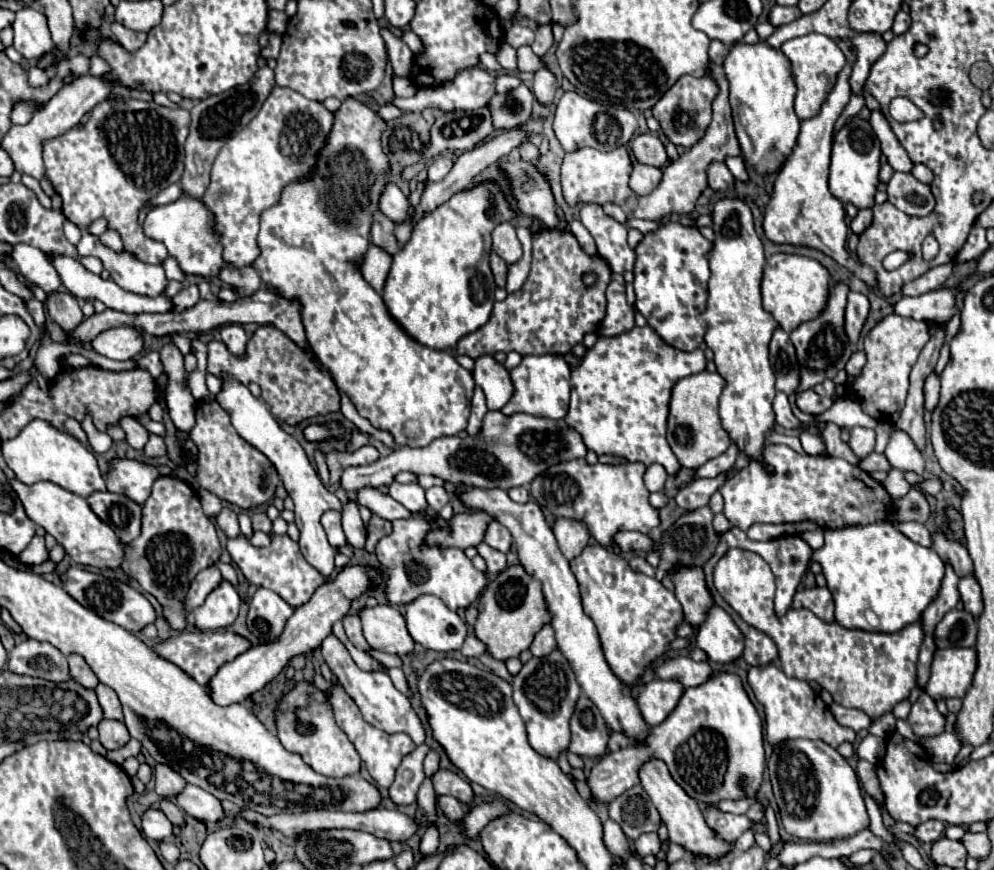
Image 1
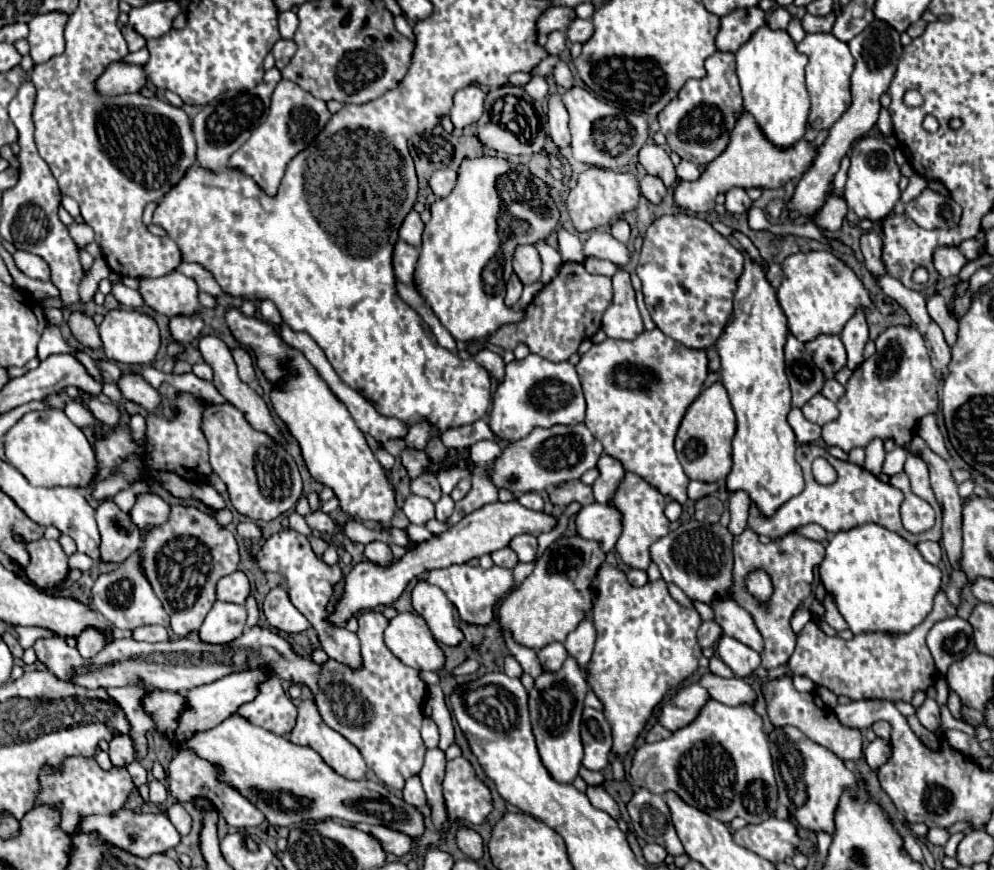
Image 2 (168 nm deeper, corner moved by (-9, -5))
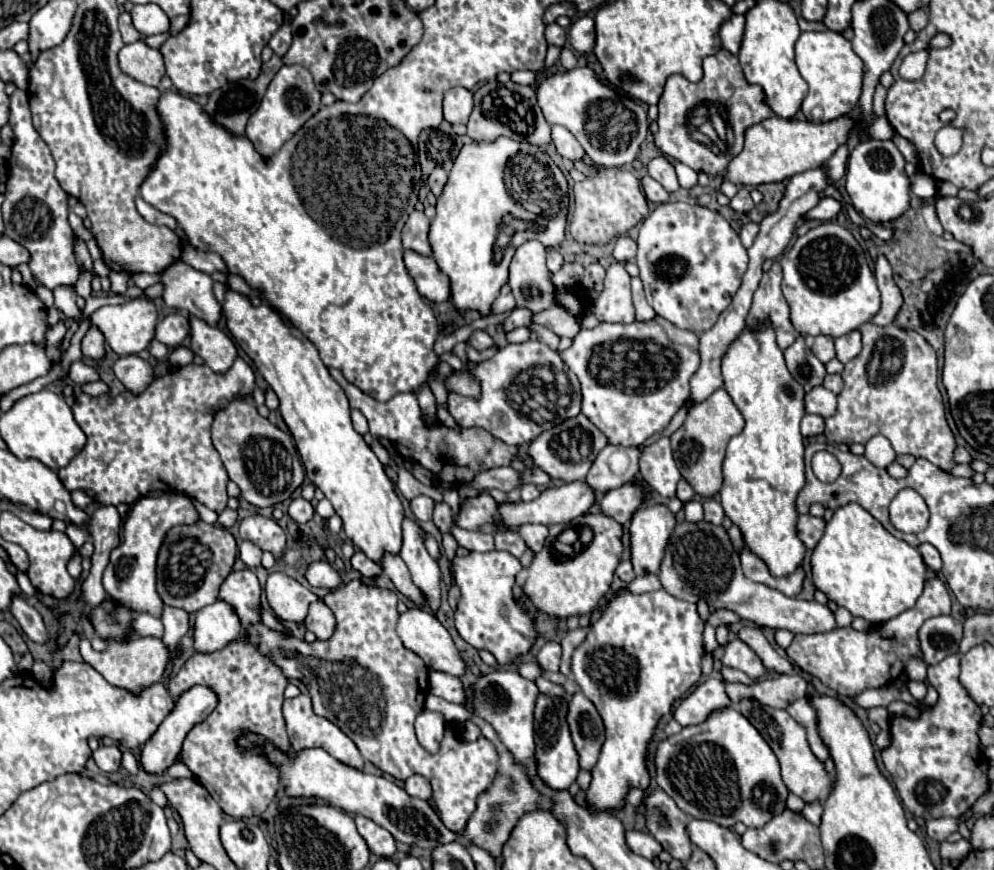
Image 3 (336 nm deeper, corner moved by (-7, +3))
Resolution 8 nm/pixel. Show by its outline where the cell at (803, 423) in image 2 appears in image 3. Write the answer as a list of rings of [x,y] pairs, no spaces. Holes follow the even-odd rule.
[[[806,414],[806,416],[802,418],[800,428],[802,428],[802,436],[806,436],[806,438],[810,438],[810,436],[818,436],[818,434],[824,432],[824,418],[822,418],[822,416]]]

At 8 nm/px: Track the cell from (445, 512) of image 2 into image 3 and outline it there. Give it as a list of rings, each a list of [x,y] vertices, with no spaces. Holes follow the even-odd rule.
[[[442,500],[442,502],[436,502],[436,506],[434,506],[434,524],[438,526],[438,530],[444,534],[444,532],[448,532],[450,530],[450,526],[452,526],[452,510],[450,510],[450,506]]]

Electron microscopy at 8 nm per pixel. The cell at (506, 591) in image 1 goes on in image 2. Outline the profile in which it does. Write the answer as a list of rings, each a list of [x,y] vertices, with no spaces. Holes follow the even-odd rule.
[[[578,534],[572,536],[562,536],[554,540],[546,552],[536,560],[534,572],[522,582],[520,588],[512,590],[500,604],[498,608],[498,620],[500,620],[500,630],[510,630],[514,640],[522,646],[528,648],[544,648],[550,642],[564,642],[566,636],[592,612],[594,604],[594,588],[592,582],[600,570],[600,566],[606,562],[606,552],[600,548],[598,540],[584,540]]]

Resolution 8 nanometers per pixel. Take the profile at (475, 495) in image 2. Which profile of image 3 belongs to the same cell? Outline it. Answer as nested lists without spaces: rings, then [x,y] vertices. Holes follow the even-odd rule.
[[[480,492],[478,496],[464,498],[460,502],[460,512],[454,520],[456,526],[466,530],[482,530],[482,532],[498,532],[498,528],[490,528],[490,516],[494,516],[496,500],[488,492]]]

